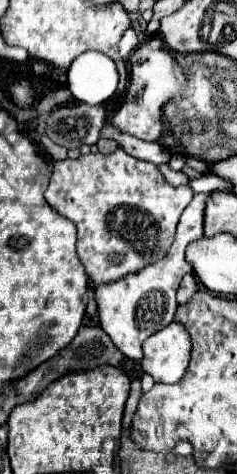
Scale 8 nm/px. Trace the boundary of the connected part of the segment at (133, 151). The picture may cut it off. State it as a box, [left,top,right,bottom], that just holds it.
[102,123,170,165]

